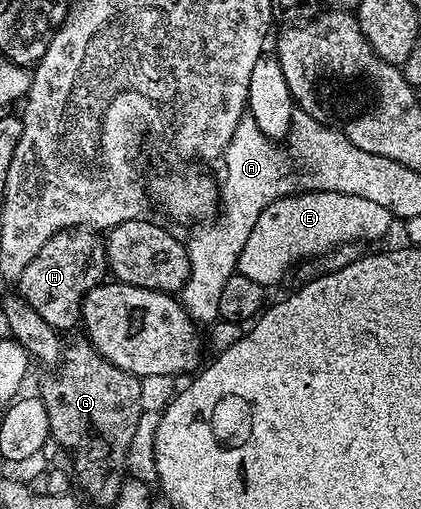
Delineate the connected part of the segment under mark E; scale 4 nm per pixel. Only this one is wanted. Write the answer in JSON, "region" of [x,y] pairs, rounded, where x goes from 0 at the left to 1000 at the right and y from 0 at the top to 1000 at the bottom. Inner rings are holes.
{"region":[[[720,375],[679,383],[648,395],[637,409],[622,413],[582,472],[580,487],[565,505],[563,536],[634,566],[660,556],[701,519],[722,509],[765,505],[808,479],[857,475],[876,479],[884,472],[912,466],[936,440],[933,422],[903,401],[886,399],[855,385],[827,385],[824,379],[789,379],[784,375]]]}

